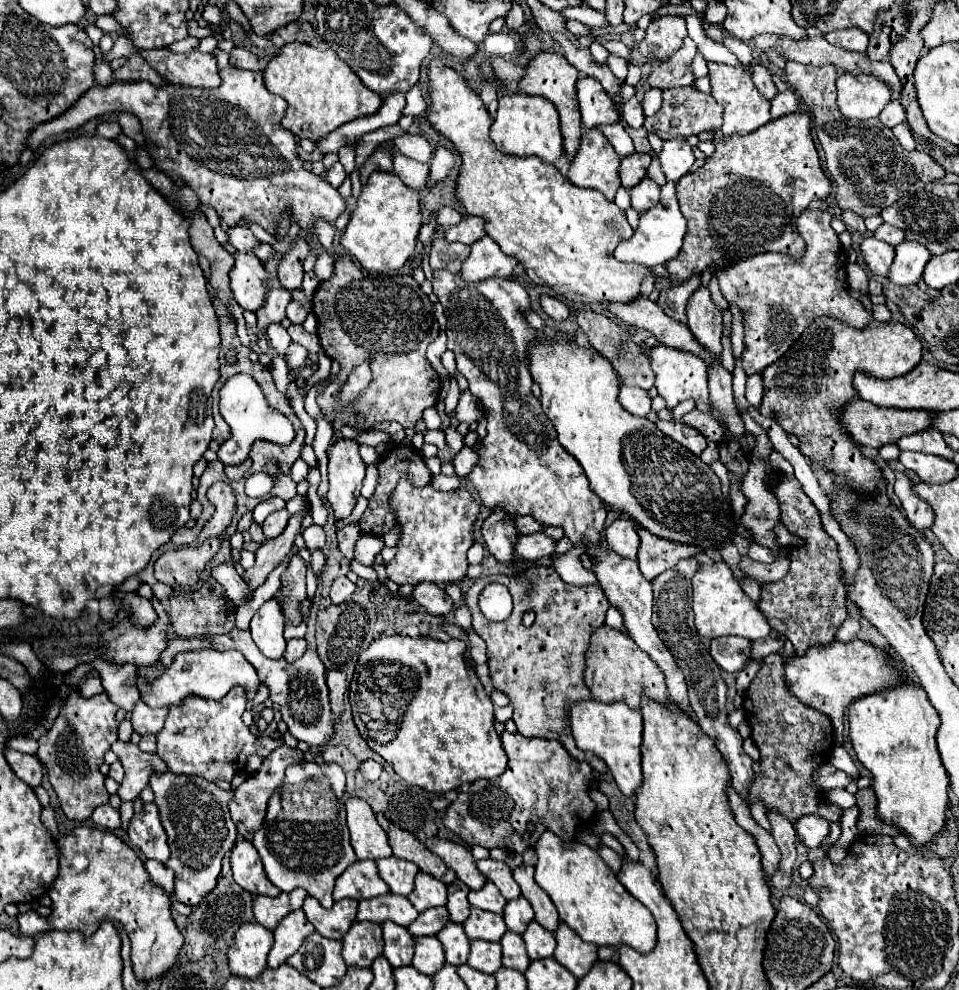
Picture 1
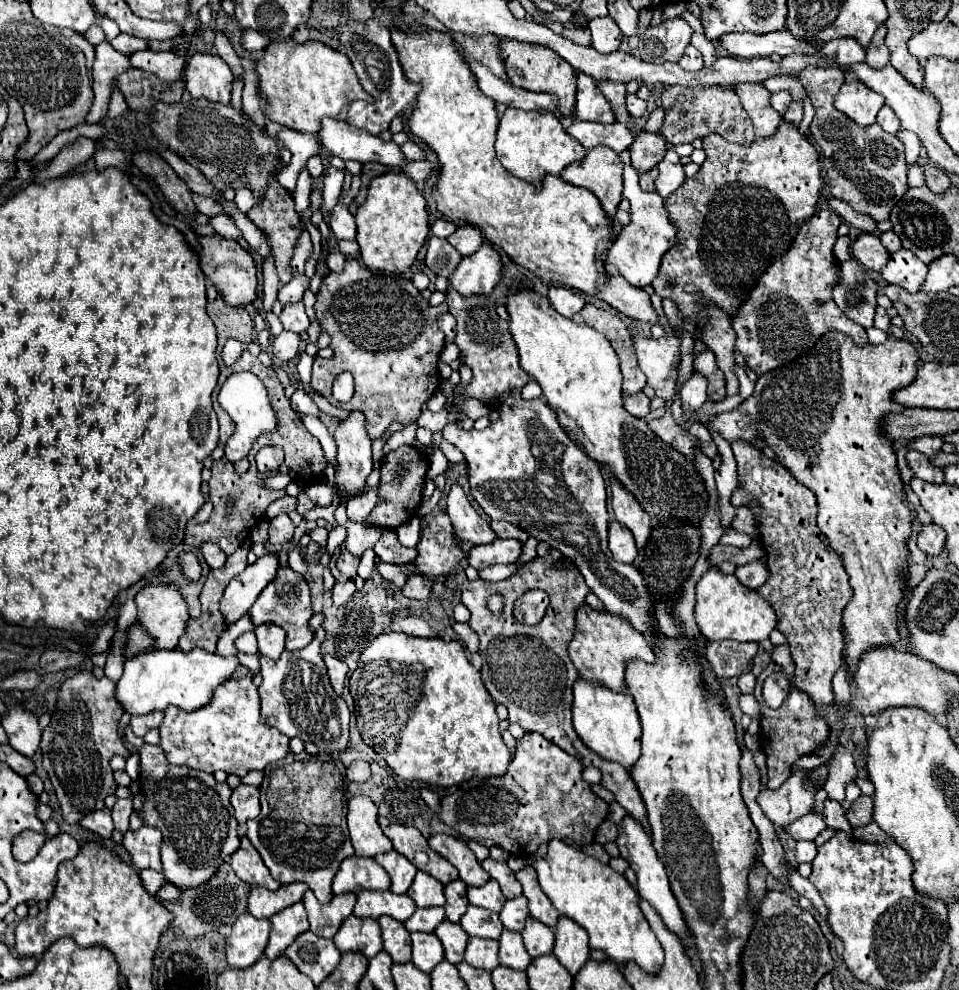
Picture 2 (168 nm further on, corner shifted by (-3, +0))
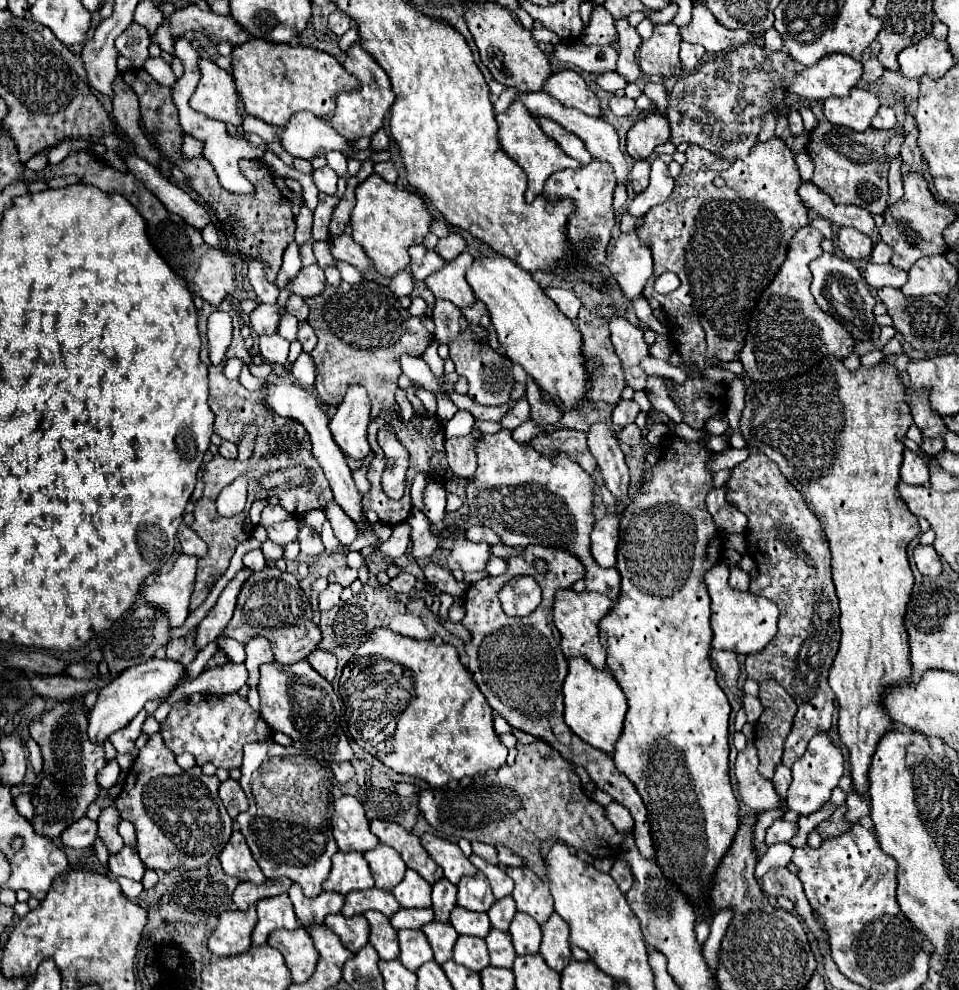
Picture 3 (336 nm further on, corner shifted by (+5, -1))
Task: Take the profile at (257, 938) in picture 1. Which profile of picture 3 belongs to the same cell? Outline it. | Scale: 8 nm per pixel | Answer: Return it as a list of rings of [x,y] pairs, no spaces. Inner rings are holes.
[[[256,907],[248,911],[226,911],[220,915],[218,927],[208,937],[208,947],[218,957],[246,953],[250,947],[250,933],[256,925]]]

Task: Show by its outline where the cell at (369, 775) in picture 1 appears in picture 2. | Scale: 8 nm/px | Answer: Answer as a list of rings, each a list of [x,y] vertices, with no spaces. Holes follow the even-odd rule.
[[[352,762],[350,764],[350,768],[346,770],[346,776],[350,778],[350,780],[354,780],[354,782],[368,782],[370,780],[370,776],[372,776],[372,772],[370,772],[370,764],[368,762]]]

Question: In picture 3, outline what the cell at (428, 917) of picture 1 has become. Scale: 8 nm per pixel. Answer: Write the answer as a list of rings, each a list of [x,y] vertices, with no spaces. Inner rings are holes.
[[[398,909],[390,917],[394,929],[422,929],[430,921],[434,921],[432,909]]]

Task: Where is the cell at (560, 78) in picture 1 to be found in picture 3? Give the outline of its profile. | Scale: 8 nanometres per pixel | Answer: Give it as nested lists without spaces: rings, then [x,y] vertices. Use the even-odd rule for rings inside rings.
[[[494,1],[468,3],[468,7],[462,9],[468,29],[480,51],[480,59],[490,69],[492,77],[506,87],[520,89],[522,93],[540,91],[544,81],[552,75],[550,61],[546,53],[538,49],[538,43],[532,39],[532,33],[522,27],[516,13],[510,13],[506,7],[498,7],[498,3]]]

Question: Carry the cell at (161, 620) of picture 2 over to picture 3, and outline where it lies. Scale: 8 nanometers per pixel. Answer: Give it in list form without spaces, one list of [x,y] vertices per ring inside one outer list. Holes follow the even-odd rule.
[[[180,555],[174,563],[174,567],[166,575],[158,575],[156,581],[148,587],[144,587],[142,595],[148,603],[162,609],[172,627],[182,627],[188,617],[188,603],[190,595],[194,591],[196,581],[196,569],[198,569],[196,555]]]

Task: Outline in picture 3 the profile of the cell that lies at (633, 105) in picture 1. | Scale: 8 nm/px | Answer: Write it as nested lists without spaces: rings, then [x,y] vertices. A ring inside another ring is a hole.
[[[614,95],[610,99],[610,111],[618,117],[624,117],[628,115],[630,111],[634,111],[634,99],[626,97],[626,95]]]

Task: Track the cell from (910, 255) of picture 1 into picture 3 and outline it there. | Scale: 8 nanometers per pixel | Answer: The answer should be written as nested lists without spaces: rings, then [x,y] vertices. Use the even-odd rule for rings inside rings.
[[[868,263],[864,269],[864,279],[872,289],[880,289],[880,287],[900,289],[906,283],[908,273],[902,269],[896,269],[892,263],[886,263],[886,265]]]

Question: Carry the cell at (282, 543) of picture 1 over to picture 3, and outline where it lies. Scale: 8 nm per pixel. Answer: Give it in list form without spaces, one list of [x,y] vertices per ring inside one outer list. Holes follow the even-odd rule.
[[[240,569],[234,579],[226,585],[226,589],[222,591],[222,595],[218,597],[216,605],[208,611],[208,615],[200,621],[198,629],[196,629],[196,649],[204,649],[208,643],[216,641],[218,635],[224,631],[224,627],[228,625],[228,621],[232,619],[234,607],[236,607],[236,597],[240,593],[240,587],[244,585],[244,581],[250,577],[250,569]]]

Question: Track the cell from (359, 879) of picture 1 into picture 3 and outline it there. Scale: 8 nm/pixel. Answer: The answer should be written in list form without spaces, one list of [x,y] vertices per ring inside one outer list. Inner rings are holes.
[[[338,851],[332,857],[330,875],[322,883],[324,891],[336,891],[336,893],[346,895],[350,891],[356,891],[356,889],[360,891],[360,889],[370,889],[370,887],[374,887],[374,879],[362,853]]]

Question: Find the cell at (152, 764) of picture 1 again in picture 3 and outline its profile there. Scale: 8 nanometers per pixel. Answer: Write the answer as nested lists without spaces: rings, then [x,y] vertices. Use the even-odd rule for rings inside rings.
[[[108,807],[98,817],[98,839],[106,845],[108,853],[118,853],[124,847],[122,837],[118,835],[118,823],[120,815],[116,807]]]

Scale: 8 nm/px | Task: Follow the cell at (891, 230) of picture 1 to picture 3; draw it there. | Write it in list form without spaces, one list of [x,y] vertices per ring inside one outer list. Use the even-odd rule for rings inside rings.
[[[878,241],[872,249],[872,255],[870,255],[870,261],[872,263],[890,263],[892,259],[892,251],[890,247],[884,243],[884,241]]]

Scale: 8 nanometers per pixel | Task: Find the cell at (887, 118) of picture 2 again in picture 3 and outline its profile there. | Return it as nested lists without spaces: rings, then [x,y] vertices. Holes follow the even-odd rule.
[[[882,105],[876,113],[876,117],[872,119],[872,127],[874,129],[892,129],[896,125],[896,115],[892,111],[892,107]]]

